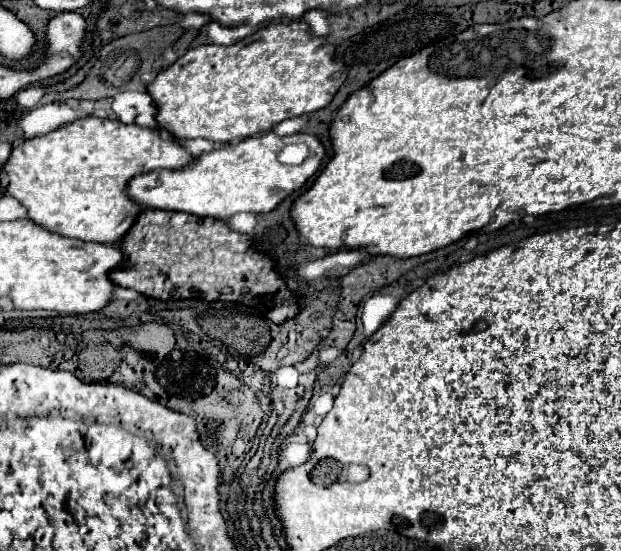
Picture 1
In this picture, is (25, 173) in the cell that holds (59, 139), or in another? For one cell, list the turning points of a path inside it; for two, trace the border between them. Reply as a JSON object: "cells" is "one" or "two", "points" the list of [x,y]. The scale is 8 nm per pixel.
{"cells":"one","points":[[37,157]]}

